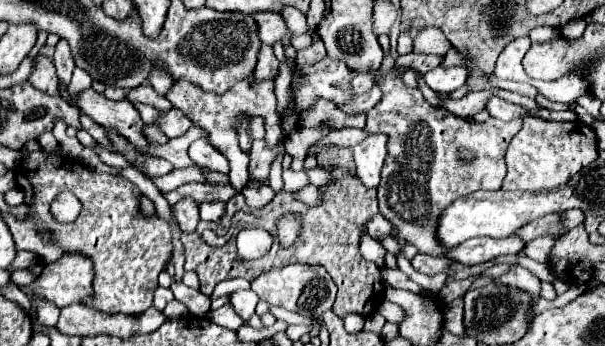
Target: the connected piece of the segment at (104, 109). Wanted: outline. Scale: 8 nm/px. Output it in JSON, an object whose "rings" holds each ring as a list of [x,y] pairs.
{"rings":[[[93,88],[85,90],[79,96],[79,110],[89,114],[97,124],[105,128],[115,128],[121,136],[131,140],[135,146],[153,146],[149,138],[145,138],[145,124],[139,116],[139,110],[129,100],[107,100],[103,94]]]}

